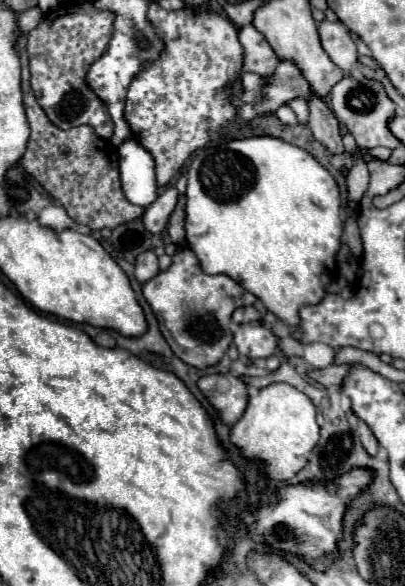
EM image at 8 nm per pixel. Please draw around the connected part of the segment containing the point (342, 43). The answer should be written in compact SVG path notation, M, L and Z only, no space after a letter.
M323 20L319 24L319 36L321 36L321 46L329 54L329 58L343 72L351 72L353 64L357 62L357 48L355 48L355 42L351 40L345 24Z

